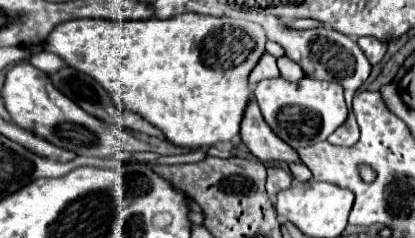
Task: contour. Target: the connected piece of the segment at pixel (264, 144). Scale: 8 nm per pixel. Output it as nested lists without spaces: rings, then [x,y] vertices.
[[[250,101],[244,113],[240,137],[244,145],[250,149],[250,153],[260,161],[284,161],[284,163],[300,161],[298,153],[290,145],[284,145],[284,141],[280,141],[280,137],[276,137],[276,133],[268,129],[268,123],[264,121],[256,101]]]

